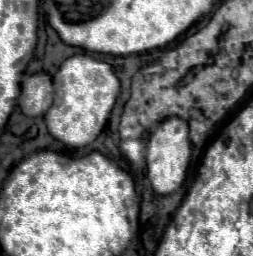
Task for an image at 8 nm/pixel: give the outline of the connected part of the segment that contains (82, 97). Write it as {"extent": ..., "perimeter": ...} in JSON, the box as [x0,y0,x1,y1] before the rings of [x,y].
{"extent":[44,55,120,149],"perimeter":[[[90,55],[68,57],[60,65],[60,91],[54,99],[54,105],[44,115],[46,127],[54,139],[66,147],[80,149],[92,143],[107,127],[112,107],[116,103],[120,81],[114,75],[112,67],[104,61],[98,61]]]}

